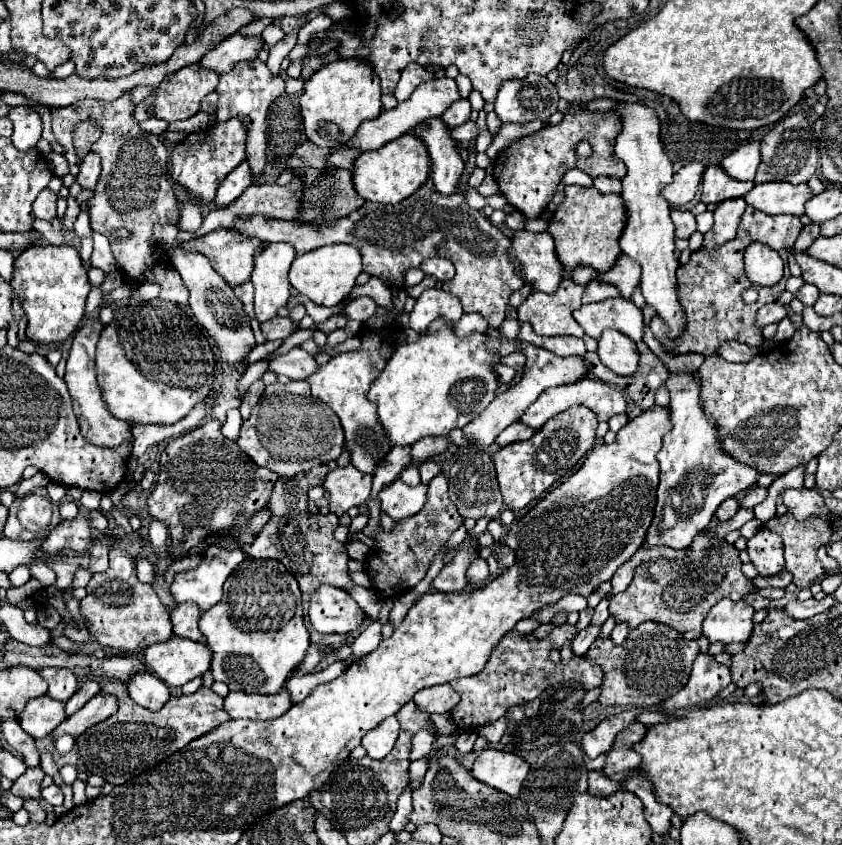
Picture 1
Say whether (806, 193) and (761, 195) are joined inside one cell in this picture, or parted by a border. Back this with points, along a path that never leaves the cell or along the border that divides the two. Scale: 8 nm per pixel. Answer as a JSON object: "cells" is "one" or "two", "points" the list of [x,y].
{"cells":"one","points":[[801,197]]}

